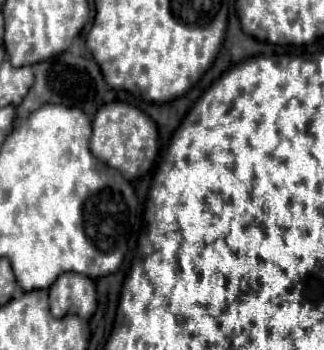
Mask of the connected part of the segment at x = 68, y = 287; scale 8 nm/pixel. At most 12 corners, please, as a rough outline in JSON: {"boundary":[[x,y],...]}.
{"boundary":[[62,273],[48,289],[54,317],[90,319],[96,311],[94,281]]}

